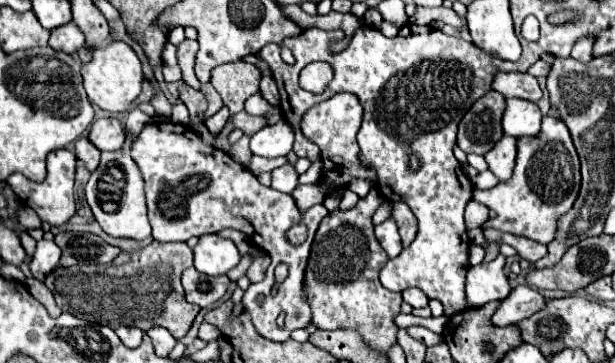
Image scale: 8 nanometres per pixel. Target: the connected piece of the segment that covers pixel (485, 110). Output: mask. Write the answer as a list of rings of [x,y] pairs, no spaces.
[[[490,90],[478,102],[474,102],[474,106],[466,112],[466,116],[462,118],[462,122],[458,126],[458,146],[466,154],[486,154],[504,136],[502,126],[500,126],[502,114],[504,114],[504,102],[506,102],[506,98],[500,92]]]

